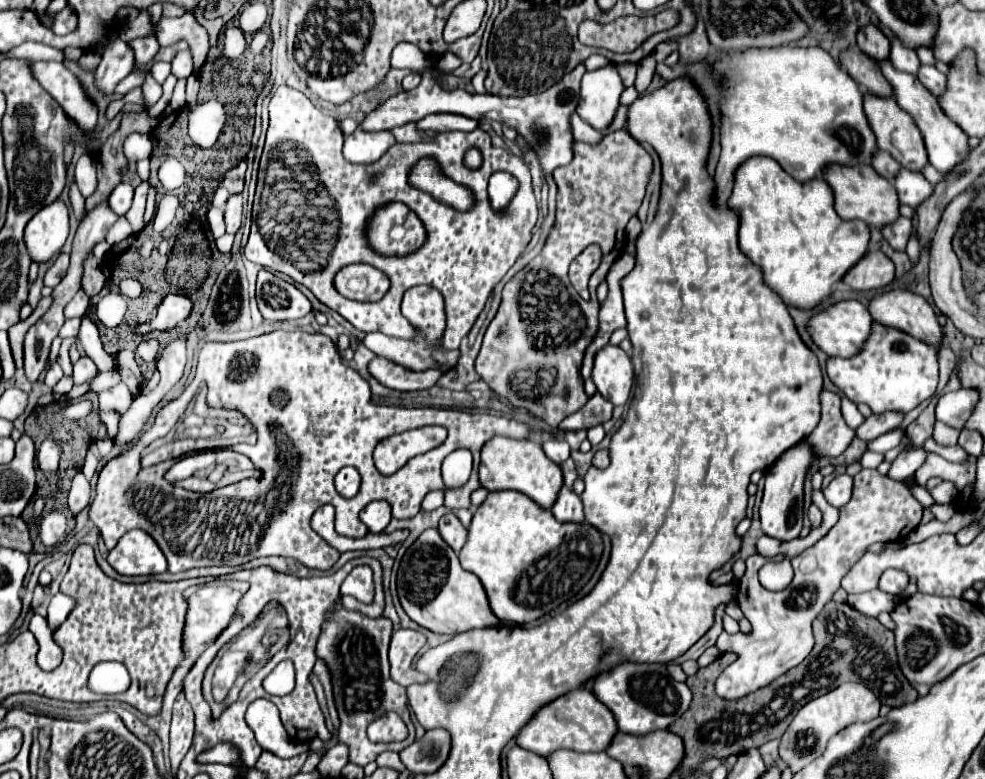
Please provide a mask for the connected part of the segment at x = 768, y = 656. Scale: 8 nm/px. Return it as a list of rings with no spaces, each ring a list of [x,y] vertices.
[[[865,470],[855,476],[853,498],[843,508],[839,508],[839,522],[829,530],[829,534],[815,546],[805,548],[801,554],[791,558],[795,578],[785,590],[767,592],[765,588],[761,588],[757,572],[767,562],[767,558],[759,554],[749,556],[747,570],[739,580],[737,596],[745,596],[745,600],[737,602],[745,618],[751,622],[753,632],[719,636],[715,646],[723,652],[735,652],[739,658],[717,678],[717,694],[721,694],[721,698],[725,700],[743,698],[745,694],[767,686],[787,670],[795,668],[801,660],[805,660],[813,648],[811,624],[839,588],[841,578],[865,554],[869,544],[903,540],[921,522],[921,512],[923,506],[913,494],[907,494],[907,488],[901,482],[881,476],[877,470]]]

